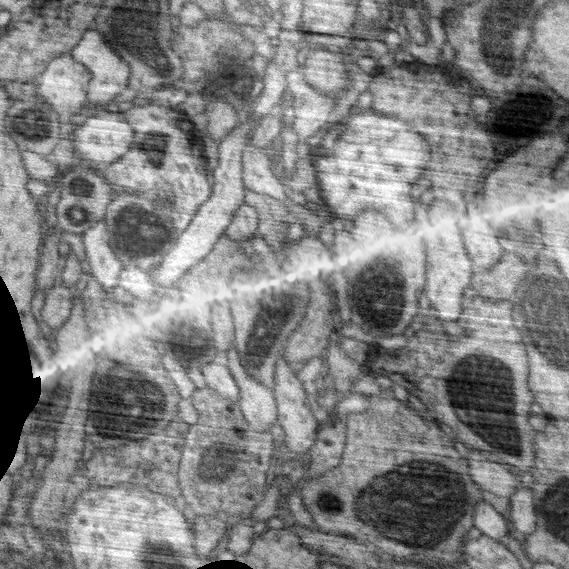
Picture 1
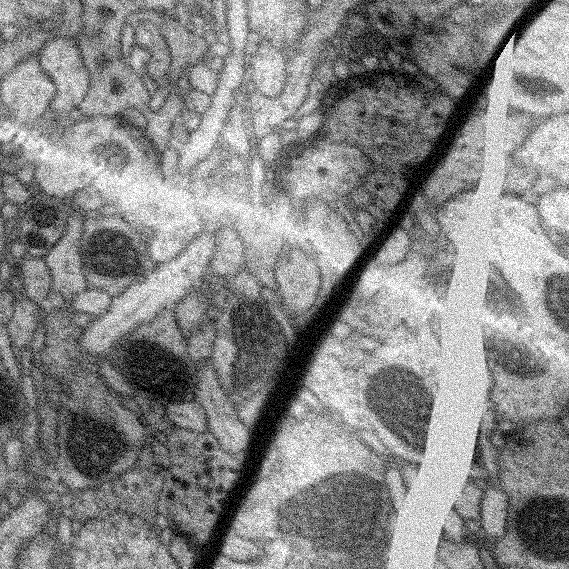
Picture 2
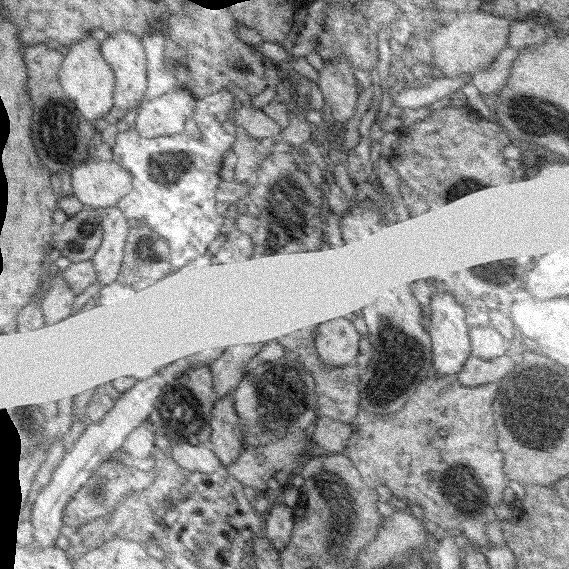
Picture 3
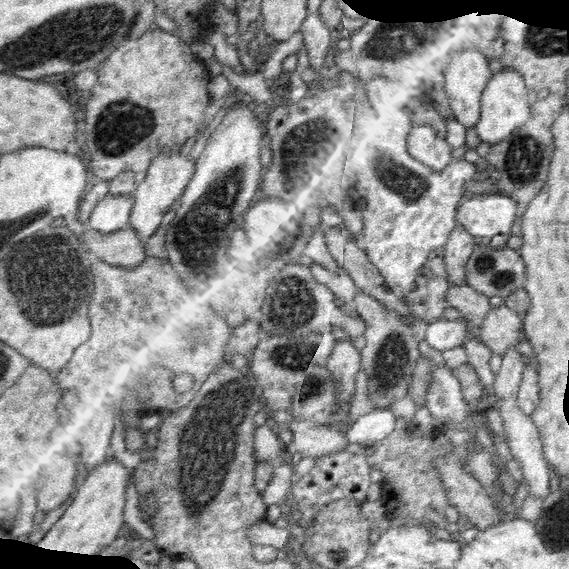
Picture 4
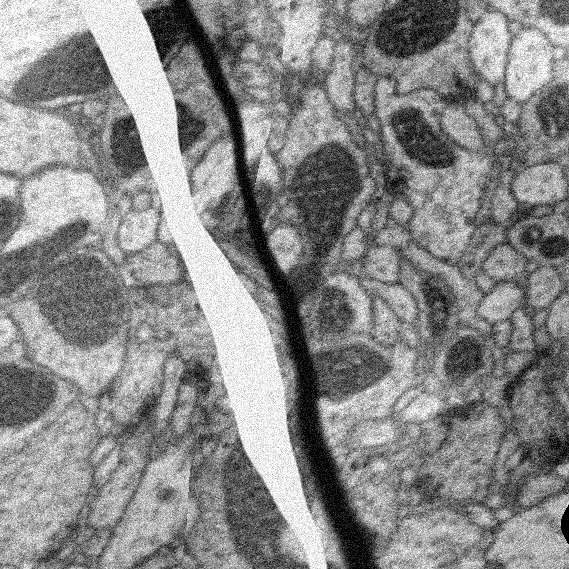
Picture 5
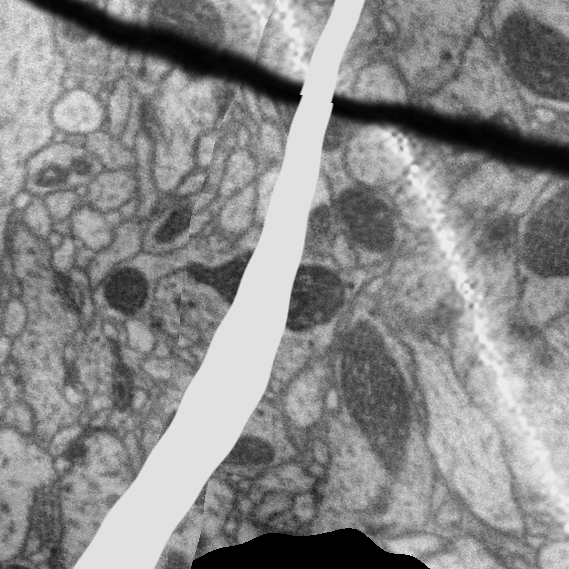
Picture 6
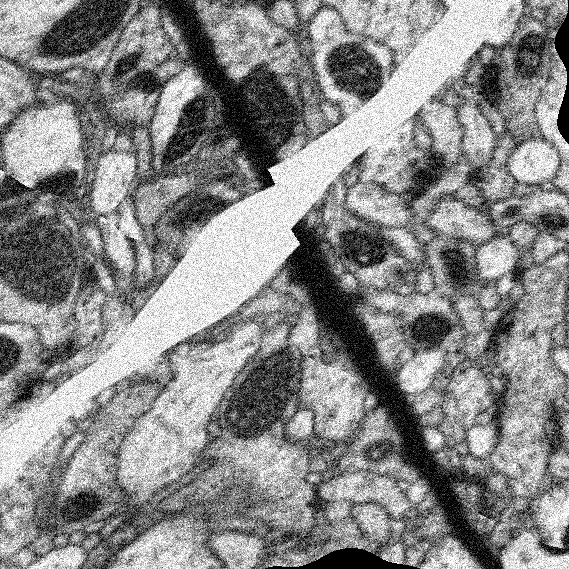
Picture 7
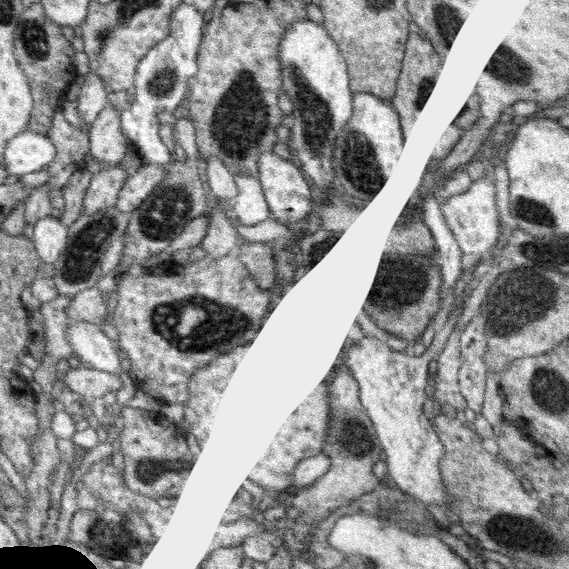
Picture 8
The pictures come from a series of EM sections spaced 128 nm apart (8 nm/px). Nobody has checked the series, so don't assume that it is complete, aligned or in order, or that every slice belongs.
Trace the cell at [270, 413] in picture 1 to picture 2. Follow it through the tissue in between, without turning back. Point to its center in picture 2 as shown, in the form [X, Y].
[235, 438]

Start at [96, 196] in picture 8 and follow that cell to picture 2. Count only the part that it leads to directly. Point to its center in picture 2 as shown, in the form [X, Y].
[37, 280]

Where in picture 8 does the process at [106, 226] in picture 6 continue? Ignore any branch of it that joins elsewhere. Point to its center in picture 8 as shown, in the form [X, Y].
[50, 235]

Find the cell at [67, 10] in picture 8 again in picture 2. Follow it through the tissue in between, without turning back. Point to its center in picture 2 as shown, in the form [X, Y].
[26, 90]

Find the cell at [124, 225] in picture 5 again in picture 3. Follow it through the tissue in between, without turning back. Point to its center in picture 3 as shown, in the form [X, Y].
[488, 344]

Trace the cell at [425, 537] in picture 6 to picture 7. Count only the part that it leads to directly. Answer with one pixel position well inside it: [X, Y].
[242, 553]

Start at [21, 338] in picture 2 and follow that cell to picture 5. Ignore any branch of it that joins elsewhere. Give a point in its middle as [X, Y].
[542, 288]

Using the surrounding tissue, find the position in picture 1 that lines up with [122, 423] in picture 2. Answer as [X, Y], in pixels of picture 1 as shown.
[152, 385]

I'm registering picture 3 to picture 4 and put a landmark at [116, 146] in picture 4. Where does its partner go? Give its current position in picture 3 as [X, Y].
[497, 278]

